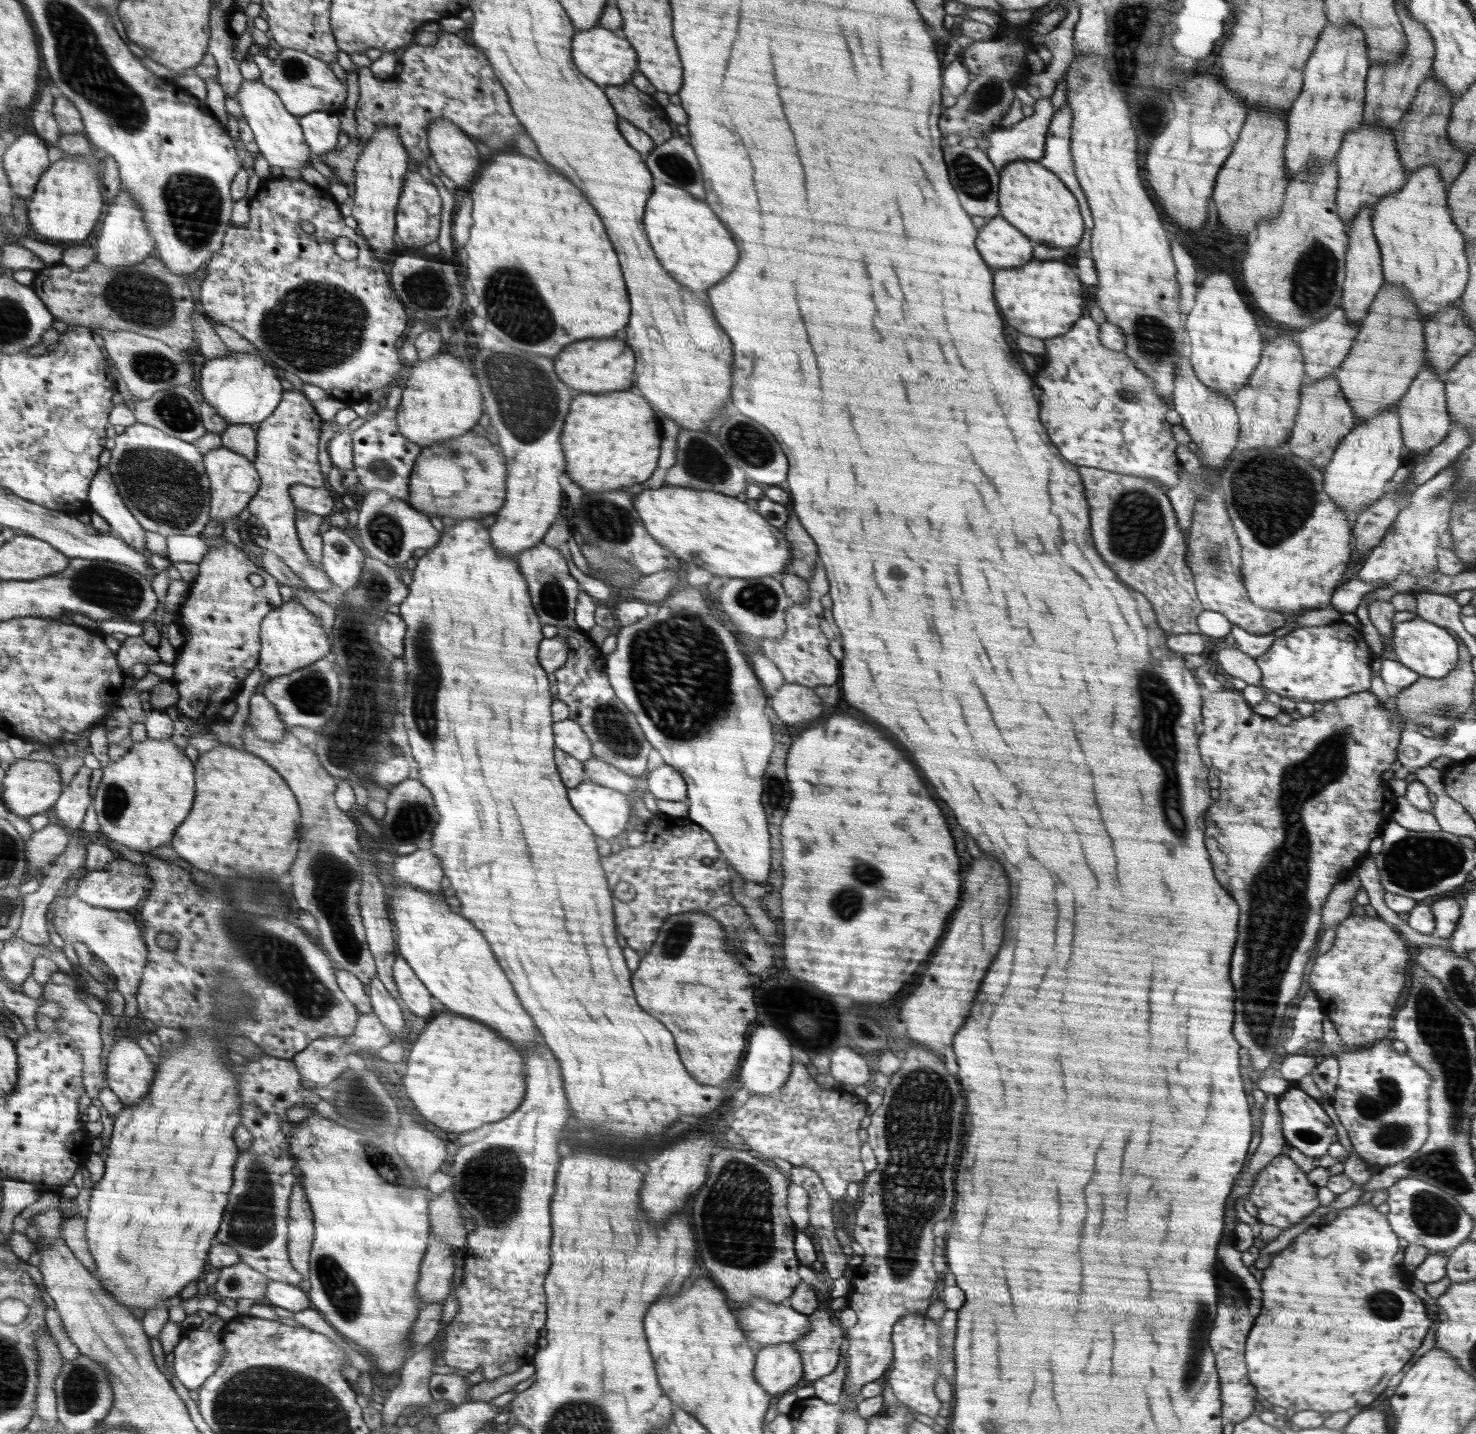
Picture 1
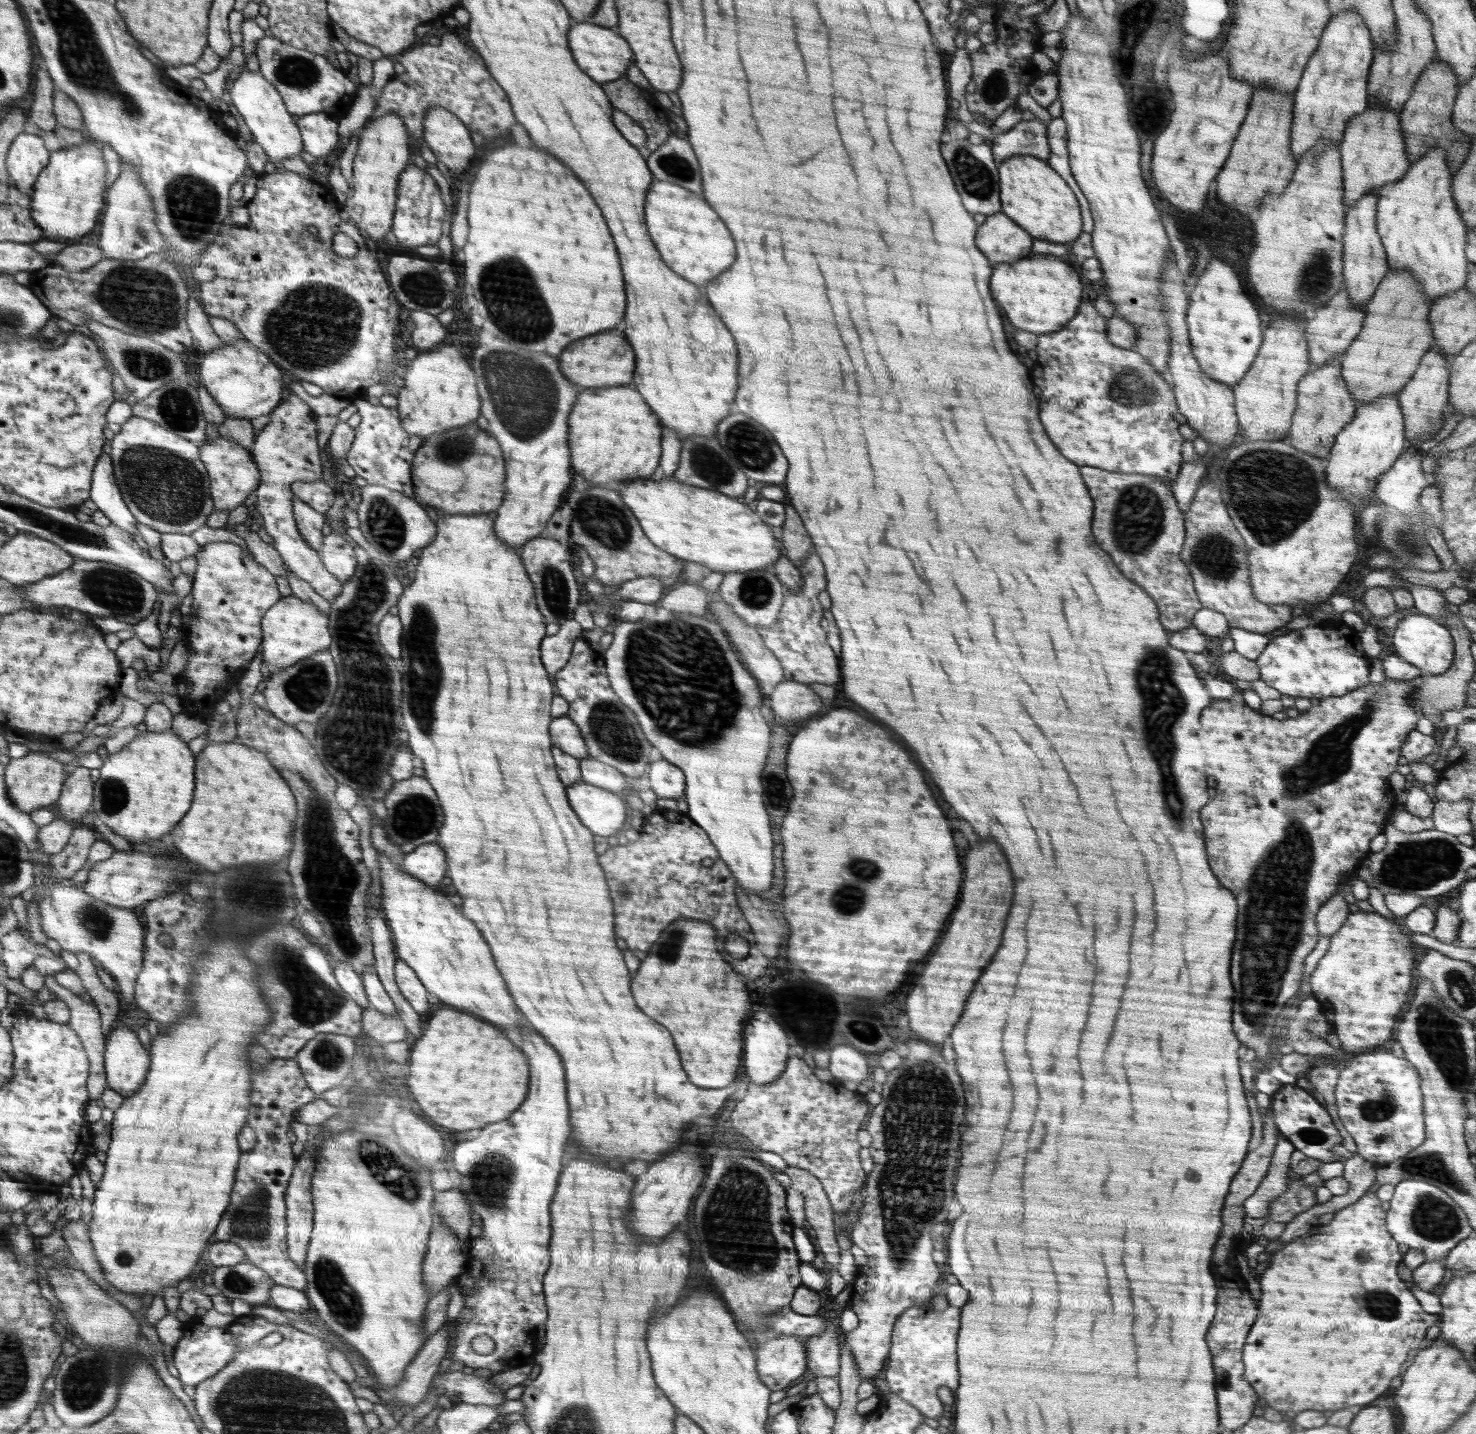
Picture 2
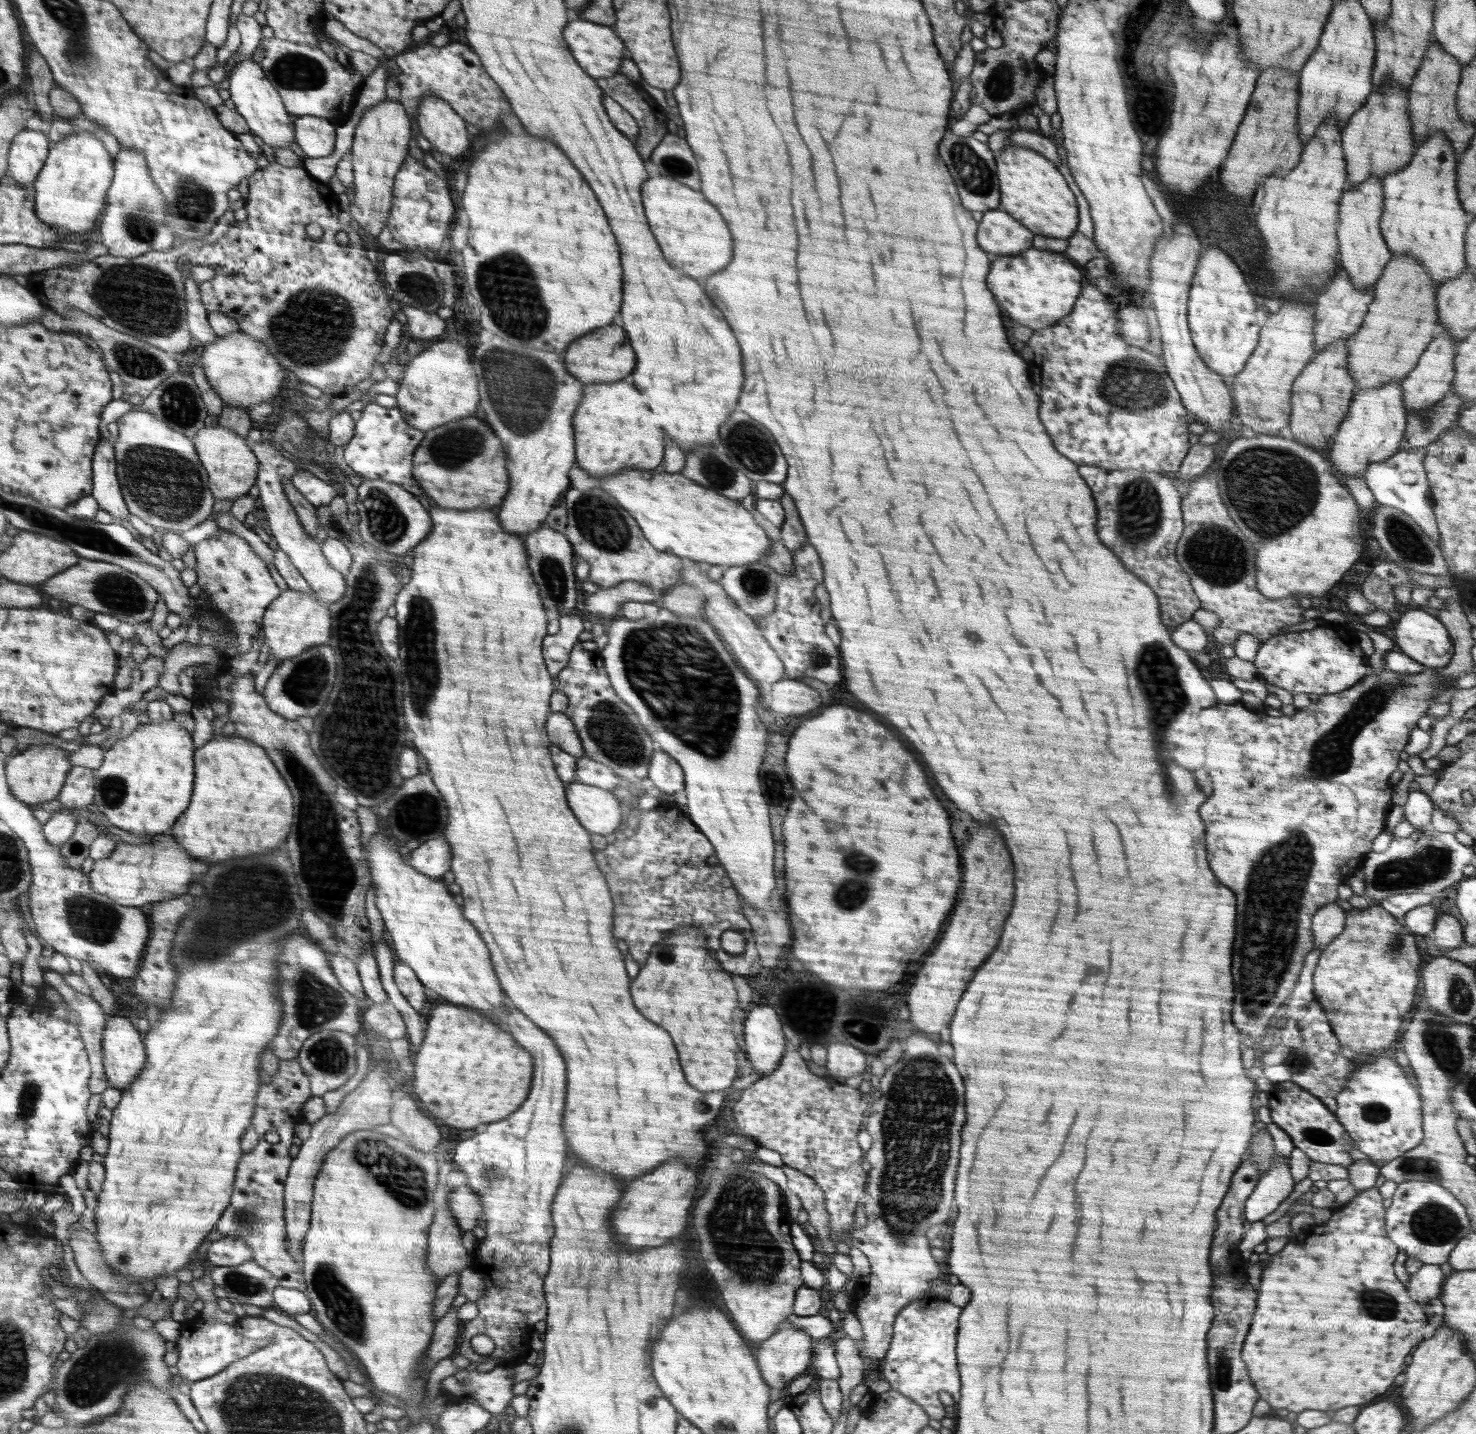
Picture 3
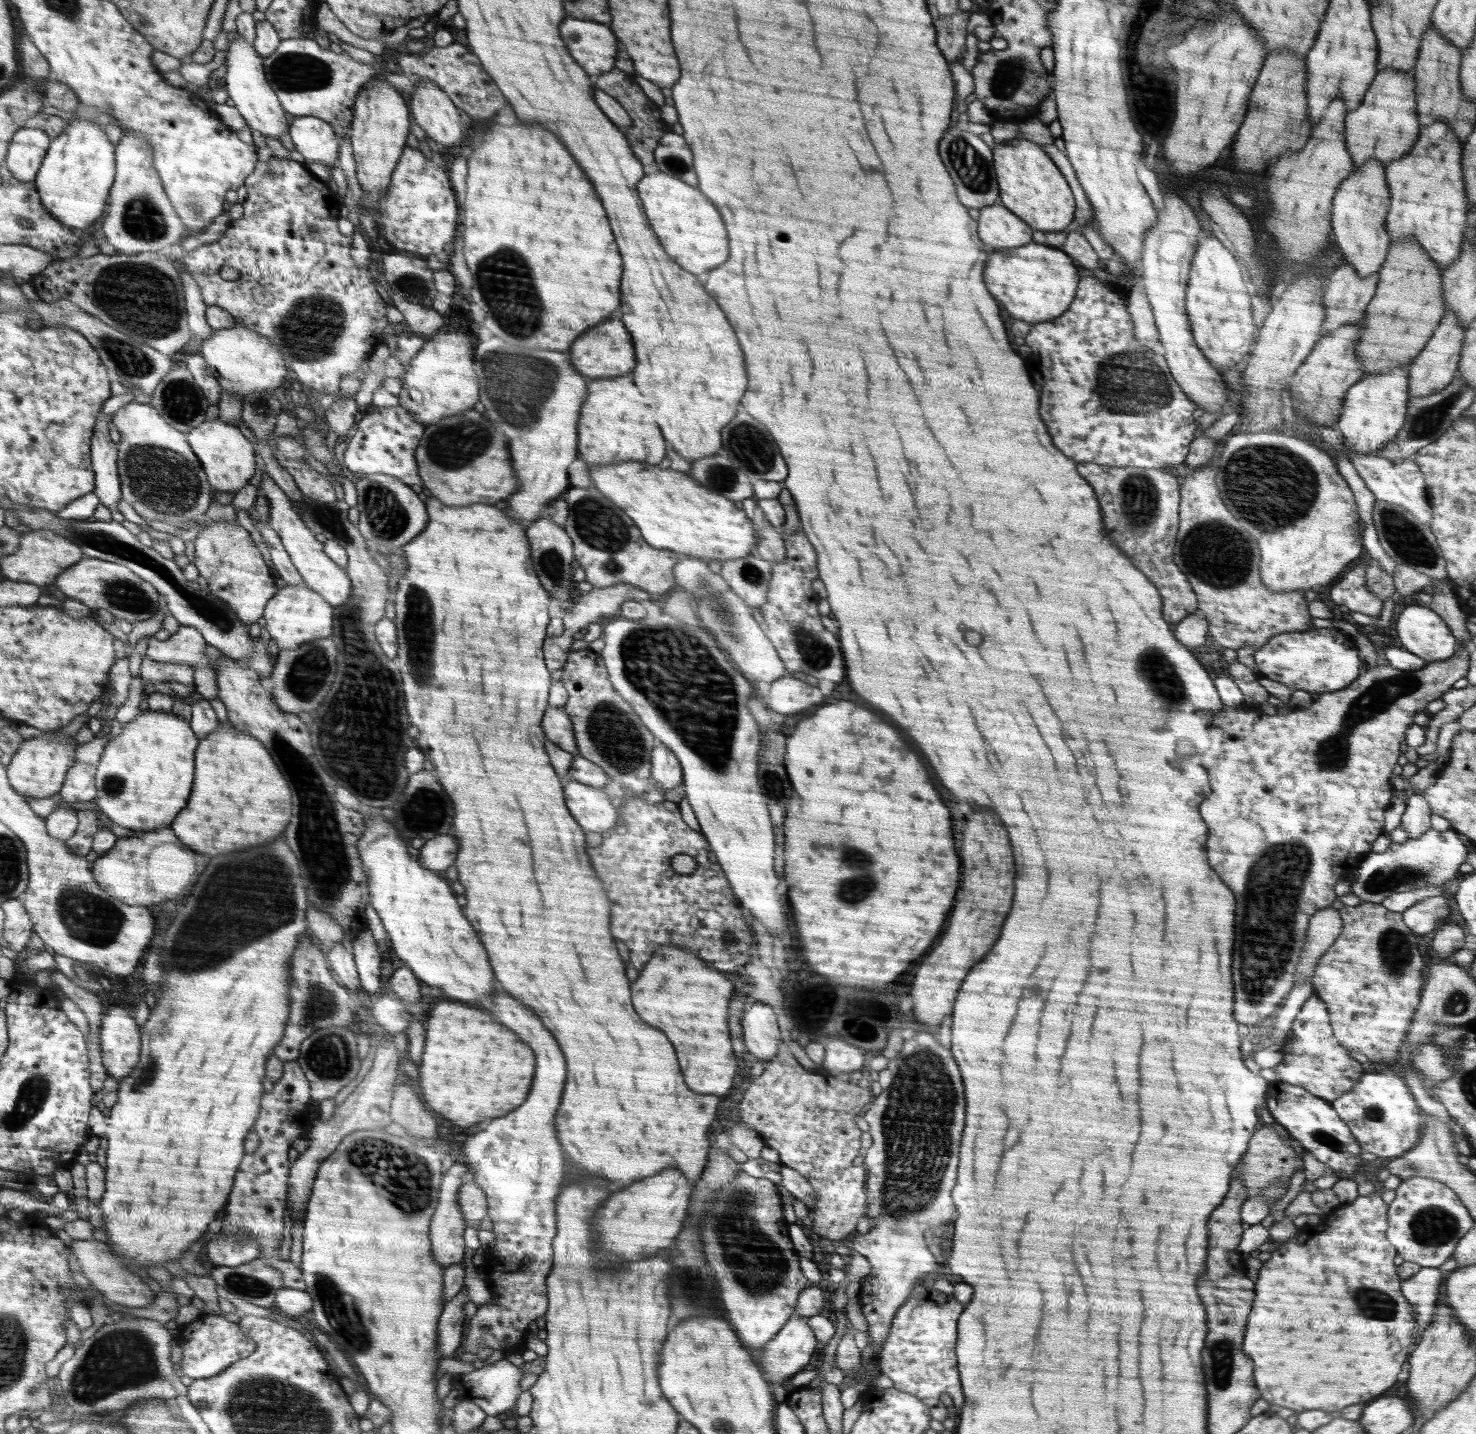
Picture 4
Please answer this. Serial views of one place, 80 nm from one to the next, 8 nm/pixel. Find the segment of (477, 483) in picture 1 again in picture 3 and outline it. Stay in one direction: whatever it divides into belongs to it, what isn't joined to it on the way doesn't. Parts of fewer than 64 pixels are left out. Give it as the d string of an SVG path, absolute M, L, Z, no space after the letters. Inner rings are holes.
M476 414L453 420L432 430L427 430L418 449L413 454L413 475L416 482L430 500L434 500L438 506L444 508L466 508L466 510L490 510L503 502L509 489L509 474L506 468L506 452L502 441L496 437L495 431L486 426L487 421L476 417Z

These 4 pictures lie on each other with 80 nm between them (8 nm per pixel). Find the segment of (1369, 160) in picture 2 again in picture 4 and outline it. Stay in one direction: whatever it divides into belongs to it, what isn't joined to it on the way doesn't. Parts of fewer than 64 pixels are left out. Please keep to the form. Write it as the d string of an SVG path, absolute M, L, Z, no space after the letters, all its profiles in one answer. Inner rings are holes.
M1385 68L1377 73L1368 87L1360 106L1348 112L1345 119L1345 141L1354 167L1364 166L1365 161L1373 158L1382 161L1386 166L1390 161L1402 158L1411 150L1421 131L1418 113L1416 113L1415 86L1413 70L1404 72L1403 70Z

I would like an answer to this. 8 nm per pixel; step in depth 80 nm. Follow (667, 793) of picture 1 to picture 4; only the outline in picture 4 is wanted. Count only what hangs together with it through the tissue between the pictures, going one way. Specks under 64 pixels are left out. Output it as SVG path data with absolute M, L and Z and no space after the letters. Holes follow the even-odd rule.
M659 740L652 753L652 779L664 791L674 789L683 783L683 767L677 755Z

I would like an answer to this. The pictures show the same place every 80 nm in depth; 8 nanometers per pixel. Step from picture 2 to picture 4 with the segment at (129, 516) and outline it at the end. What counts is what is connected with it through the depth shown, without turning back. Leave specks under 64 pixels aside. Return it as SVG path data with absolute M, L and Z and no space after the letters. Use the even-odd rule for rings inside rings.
M100 414L91 441L91 462L95 471L93 493L111 511L116 509L122 497L122 483L118 471L119 446L110 437L108 424L112 416Z

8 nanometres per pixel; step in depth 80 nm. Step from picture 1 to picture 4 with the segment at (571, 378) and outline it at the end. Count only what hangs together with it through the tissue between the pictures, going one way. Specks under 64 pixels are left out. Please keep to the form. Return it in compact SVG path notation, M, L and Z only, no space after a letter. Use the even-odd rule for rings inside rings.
M608 320L608 322L600 322L600 326L592 326L592 330L588 330L588 334L582 334L580 342L576 342L576 346L572 346L570 354L572 354L572 362L576 362L576 371L592 380L616 378L616 376L630 372L636 366L630 334L620 320Z

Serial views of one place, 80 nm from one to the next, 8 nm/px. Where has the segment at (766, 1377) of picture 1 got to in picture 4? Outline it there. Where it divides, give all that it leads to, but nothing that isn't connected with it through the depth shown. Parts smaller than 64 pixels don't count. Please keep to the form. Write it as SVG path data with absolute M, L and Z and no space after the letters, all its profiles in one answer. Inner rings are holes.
M794 1314L777 1336L764 1346L760 1360L764 1374L773 1385L782 1385L810 1362L816 1344L818 1339L808 1324L808 1317Z

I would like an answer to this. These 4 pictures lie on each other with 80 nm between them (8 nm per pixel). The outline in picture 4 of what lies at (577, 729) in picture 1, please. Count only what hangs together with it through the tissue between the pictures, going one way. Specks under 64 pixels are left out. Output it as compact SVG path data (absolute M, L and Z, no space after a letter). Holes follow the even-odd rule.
M548 707L548 714L544 714L544 730L548 730L550 742L558 742L558 745L564 750L571 751L575 756L579 755L578 743L575 741L574 724L563 707Z

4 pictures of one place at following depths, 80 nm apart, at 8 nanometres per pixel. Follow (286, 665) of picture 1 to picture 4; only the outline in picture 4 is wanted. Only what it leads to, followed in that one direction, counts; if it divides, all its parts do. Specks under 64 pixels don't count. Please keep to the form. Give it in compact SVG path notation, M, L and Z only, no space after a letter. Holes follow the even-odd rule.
M305 584L287 585L268 601L267 609L264 610L264 620L265 628L271 639L278 644L278 648L296 650L304 642L331 636L334 630L335 607L322 594Z

